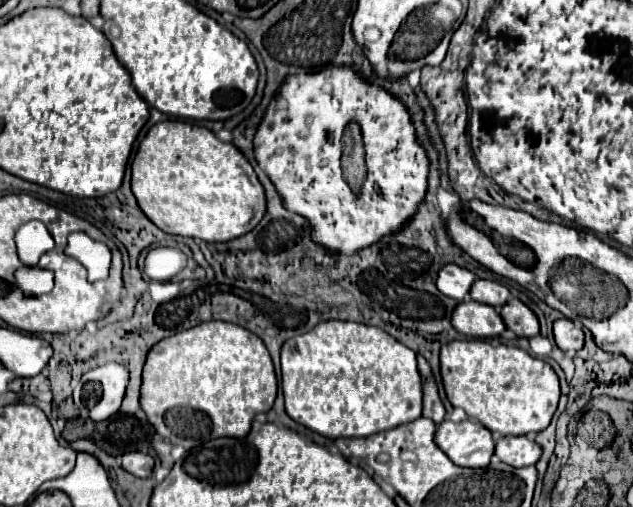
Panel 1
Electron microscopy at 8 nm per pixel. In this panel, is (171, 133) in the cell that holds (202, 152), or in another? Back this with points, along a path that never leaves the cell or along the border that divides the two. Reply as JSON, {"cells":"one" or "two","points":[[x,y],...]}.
{"cells":"one","points":[[203,146],[185,149],[177,141]]}

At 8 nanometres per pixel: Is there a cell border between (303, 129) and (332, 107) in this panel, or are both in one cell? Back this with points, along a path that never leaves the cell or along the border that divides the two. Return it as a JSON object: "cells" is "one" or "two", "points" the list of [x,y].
{"cells":"one","points":[[299,119]]}

